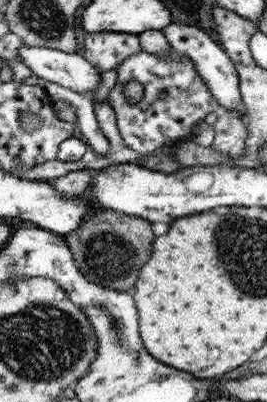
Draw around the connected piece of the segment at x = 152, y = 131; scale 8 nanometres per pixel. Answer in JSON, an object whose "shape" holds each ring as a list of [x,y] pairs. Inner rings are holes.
{"shape":[[[173,49],[168,57],[167,53],[153,55],[139,51],[122,61],[117,71],[118,78],[113,84],[112,92],[107,95],[106,103],[116,113],[121,141],[141,157],[155,155],[154,151],[162,145],[191,141],[193,127],[199,121],[205,121],[211,112],[221,110],[217,100],[209,93],[209,88],[203,84],[193,62]],[[131,80],[139,81],[143,86],[143,99],[133,107],[123,96],[123,90]]]}

